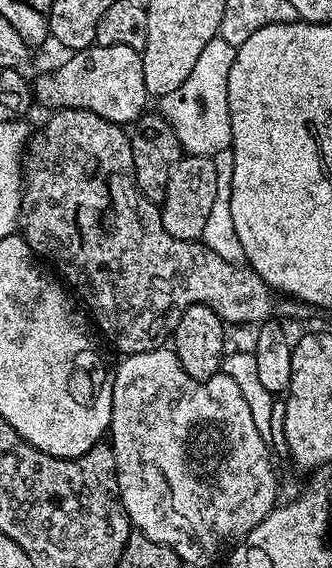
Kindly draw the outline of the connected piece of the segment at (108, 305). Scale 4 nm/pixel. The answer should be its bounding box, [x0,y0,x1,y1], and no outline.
[20,108,275,355]

